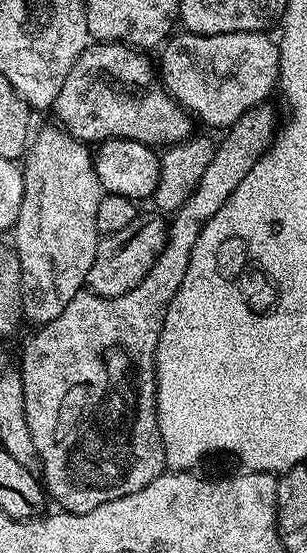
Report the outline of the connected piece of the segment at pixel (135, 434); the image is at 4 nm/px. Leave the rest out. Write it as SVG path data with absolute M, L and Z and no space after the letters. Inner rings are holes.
M270 102L259 103L222 132L223 140L215 143L215 152L205 173L201 173L201 181L178 211L170 216L167 240L155 256L153 269L149 269L147 276L132 291L115 299L80 293L61 309L61 317L42 324L36 330L39 332L24 345L23 360L17 363L17 370L23 376L25 417L29 421L29 433L33 433L46 494L54 502L56 499L62 510L75 515L89 513L89 509L97 509L97 505L105 505L105 501L129 497L129 493L145 489L145 485L163 474L167 467L155 412L155 350L165 325L165 313L169 301L173 301L177 289L181 289L181 281L185 281L185 269L189 269L189 257L193 245L197 245L203 224L229 201L233 189L245 181L249 169L253 169L275 138L277 119L275 123L275 111L271 106Z

